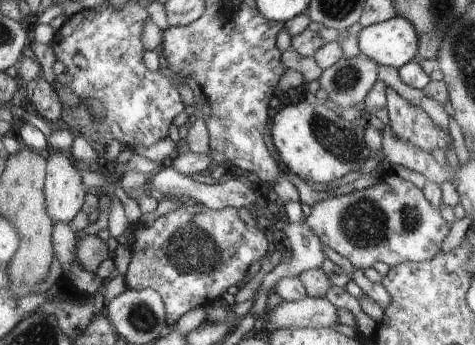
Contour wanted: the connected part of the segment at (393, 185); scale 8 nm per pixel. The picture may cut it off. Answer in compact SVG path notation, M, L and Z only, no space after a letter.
M393 172L386 173L380 181L368 188L355 189L347 195L314 203L305 221L312 227L321 243L346 257L358 271L365 271L376 261L382 261L392 267L407 261L431 260L440 251L440 243L452 231L448 221L442 217L440 210L436 211L436 208L432 207L423 191Z

